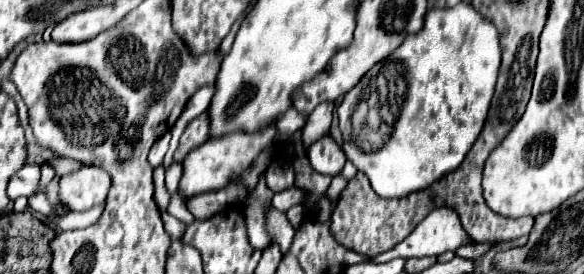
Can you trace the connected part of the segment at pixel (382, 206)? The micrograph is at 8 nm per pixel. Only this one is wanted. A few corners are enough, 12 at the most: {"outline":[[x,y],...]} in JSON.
{"outline":[[359,172],[333,212],[335,240],[379,256],[437,206],[413,192],[385,200]]}

